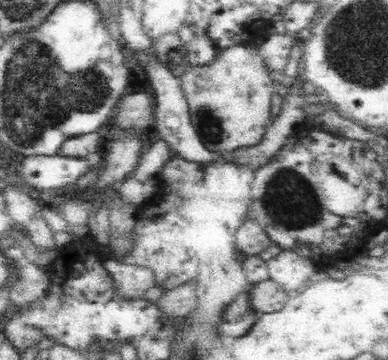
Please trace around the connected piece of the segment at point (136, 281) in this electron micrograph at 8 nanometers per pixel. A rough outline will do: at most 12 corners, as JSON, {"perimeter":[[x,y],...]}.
{"perimeter":[[105,261],[120,294],[145,297],[157,281],[154,264]]}

